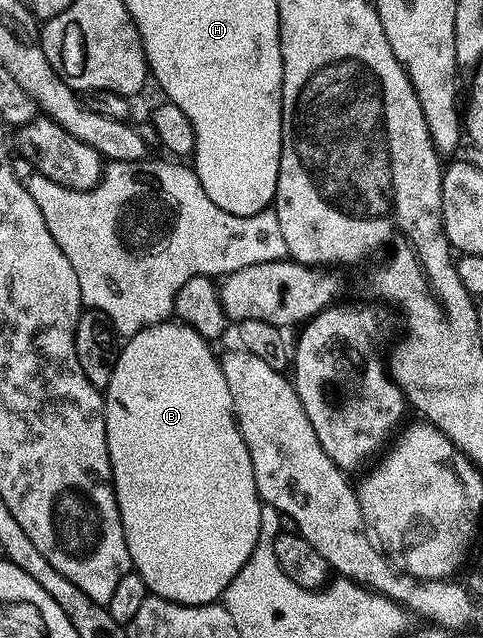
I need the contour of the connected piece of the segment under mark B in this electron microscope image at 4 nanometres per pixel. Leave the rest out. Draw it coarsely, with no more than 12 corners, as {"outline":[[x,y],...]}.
{"outline":[[151,325],[106,391],[149,594],[215,605],[264,505],[221,358]]}

